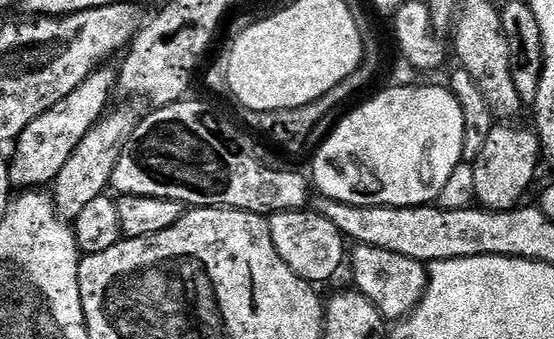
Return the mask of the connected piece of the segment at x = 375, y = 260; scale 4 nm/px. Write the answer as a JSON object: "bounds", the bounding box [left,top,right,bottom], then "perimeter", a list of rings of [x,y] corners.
{"bounds":[350,244,426,322],"perimeter":[[[356,244],[350,252],[350,266],[357,291],[376,307],[385,321],[396,322],[409,315],[426,291],[426,268],[417,260],[394,254],[390,250],[378,250],[374,246]]]}

